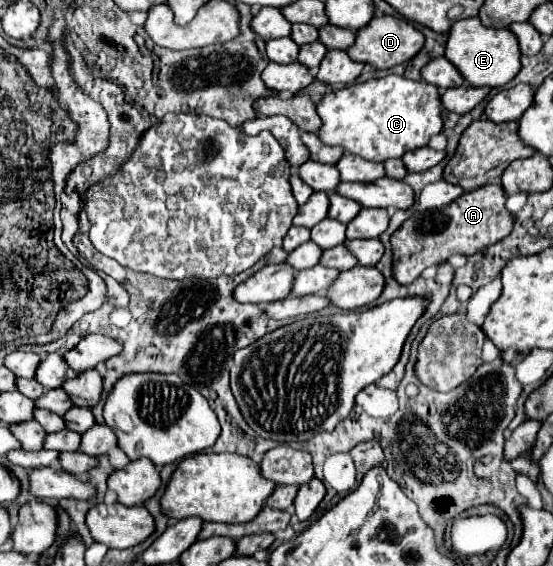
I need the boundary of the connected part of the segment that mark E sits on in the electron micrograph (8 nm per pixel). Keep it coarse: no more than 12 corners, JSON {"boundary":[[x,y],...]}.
{"boundary":[[479,17],[453,23],[445,57],[473,87],[521,69],[519,41]]}

